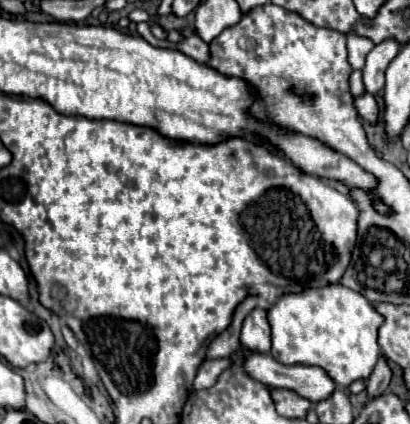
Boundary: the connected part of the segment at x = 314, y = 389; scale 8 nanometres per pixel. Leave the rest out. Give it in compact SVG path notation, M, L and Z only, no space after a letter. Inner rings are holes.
M252 354L244 360L246 374L264 384L268 390L288 388L308 398L310 402L320 402L336 388L336 384L316 366L286 366L278 364L270 354Z

